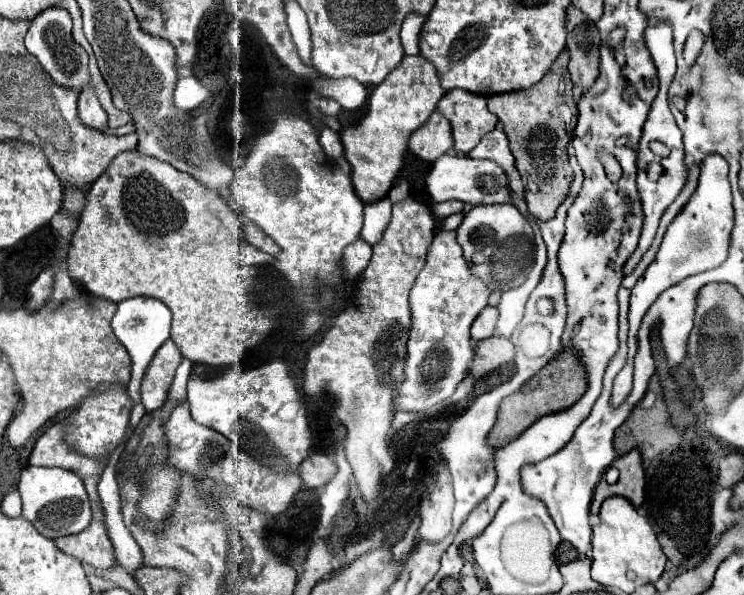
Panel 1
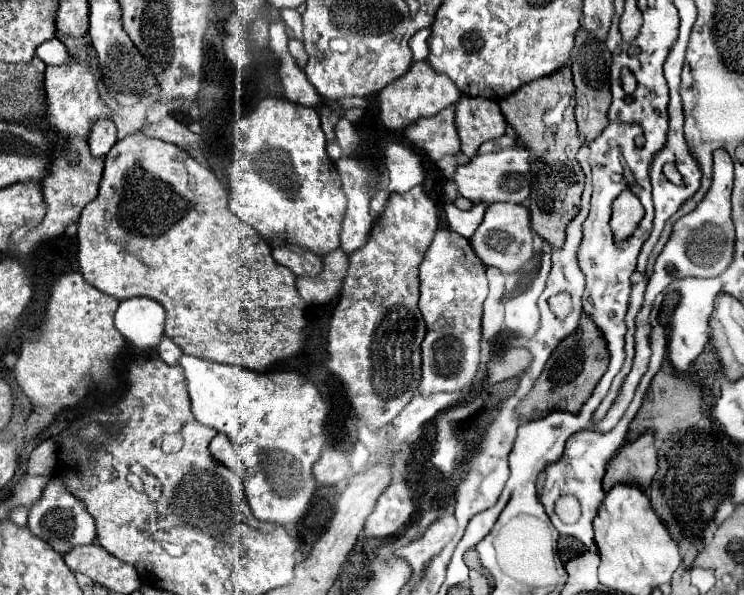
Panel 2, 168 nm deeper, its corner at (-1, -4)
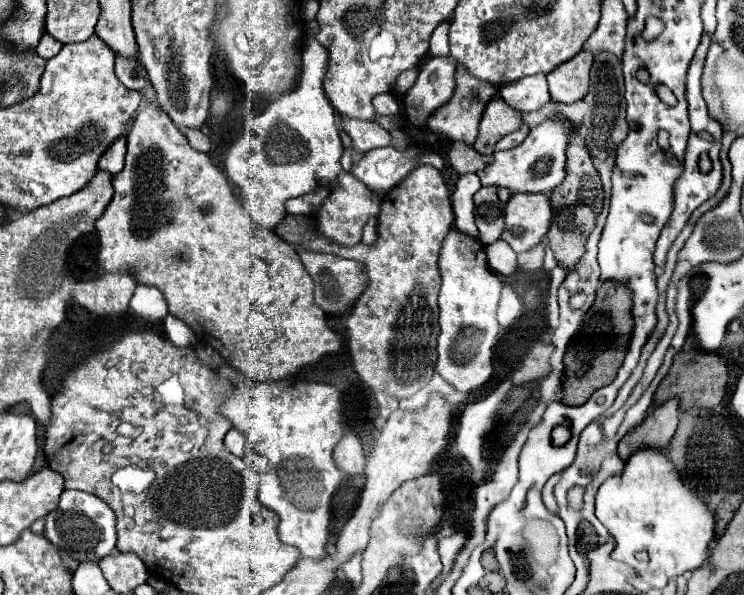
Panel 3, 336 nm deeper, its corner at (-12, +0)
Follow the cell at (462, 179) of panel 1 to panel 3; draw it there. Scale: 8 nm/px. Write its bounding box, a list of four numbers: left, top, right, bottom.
[478,116,574,196]

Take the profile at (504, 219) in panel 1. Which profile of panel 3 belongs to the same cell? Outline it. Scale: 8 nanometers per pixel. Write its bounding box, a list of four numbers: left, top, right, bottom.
[502,194,552,252]

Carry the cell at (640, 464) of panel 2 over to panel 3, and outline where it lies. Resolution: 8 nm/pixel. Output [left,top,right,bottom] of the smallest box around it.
[618,398,680,460]

